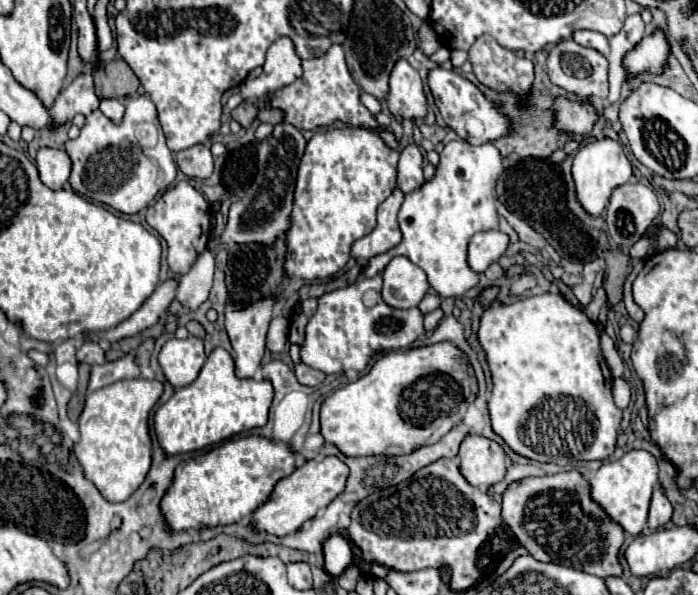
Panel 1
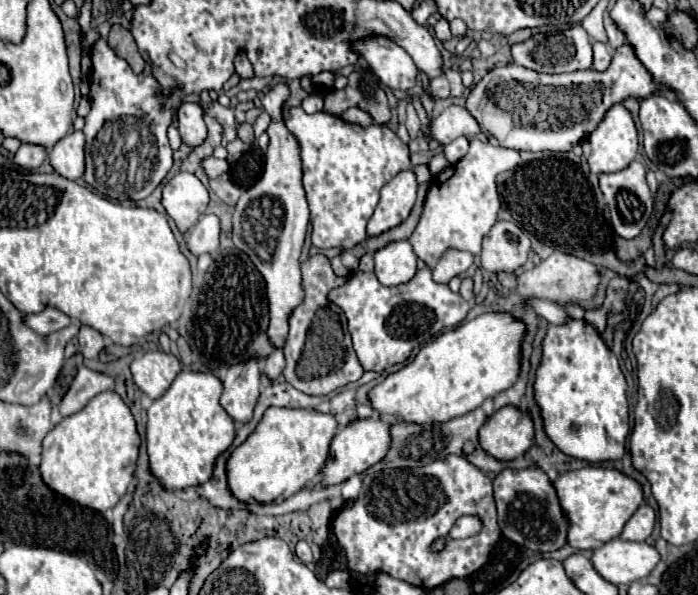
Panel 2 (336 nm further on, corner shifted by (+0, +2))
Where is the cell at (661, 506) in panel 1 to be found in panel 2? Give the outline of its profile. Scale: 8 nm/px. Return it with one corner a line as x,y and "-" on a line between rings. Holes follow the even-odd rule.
643,503
633,513
633,517
625,523
625,527
623,527
619,537
627,539
627,541
645,541
651,535
653,525
655,525
655,513
647,503

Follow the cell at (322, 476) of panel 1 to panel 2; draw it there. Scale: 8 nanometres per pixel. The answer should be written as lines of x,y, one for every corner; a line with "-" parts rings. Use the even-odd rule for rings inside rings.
357,419
353,423
349,423
347,427
339,429
333,437
331,443
331,451
329,451
329,459
323,467
323,481
321,485
335,485
341,483
345,479
349,479
351,475
359,475
363,471
367,471
371,465
379,463
385,453
391,447
391,423
383,421
383,419

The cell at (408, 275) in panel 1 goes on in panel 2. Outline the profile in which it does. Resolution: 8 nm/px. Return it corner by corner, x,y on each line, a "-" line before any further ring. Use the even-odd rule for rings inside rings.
407,239
389,243
373,253
375,275
381,285
395,287
407,283
417,273
417,257

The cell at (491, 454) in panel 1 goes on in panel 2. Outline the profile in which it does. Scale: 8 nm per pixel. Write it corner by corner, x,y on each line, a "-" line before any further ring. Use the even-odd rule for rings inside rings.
505,405
495,411
479,431
481,447
499,461
511,461
533,445
533,419
529,411

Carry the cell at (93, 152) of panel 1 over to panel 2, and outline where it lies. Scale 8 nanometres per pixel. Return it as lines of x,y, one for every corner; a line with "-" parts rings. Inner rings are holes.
99,37
89,51
91,111
85,117
85,175
83,179
113,201
141,201
165,179
173,165
167,127
173,119
173,99
153,75
135,75
125,59
115,55

